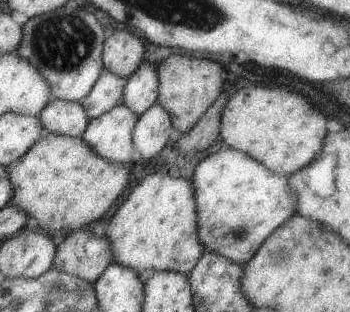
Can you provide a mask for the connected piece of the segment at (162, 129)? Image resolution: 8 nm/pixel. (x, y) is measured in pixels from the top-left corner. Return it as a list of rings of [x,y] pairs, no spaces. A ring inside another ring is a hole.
[[[155,103],[137,119],[133,129],[133,142],[137,157],[153,158],[169,144],[173,123],[169,113]]]

